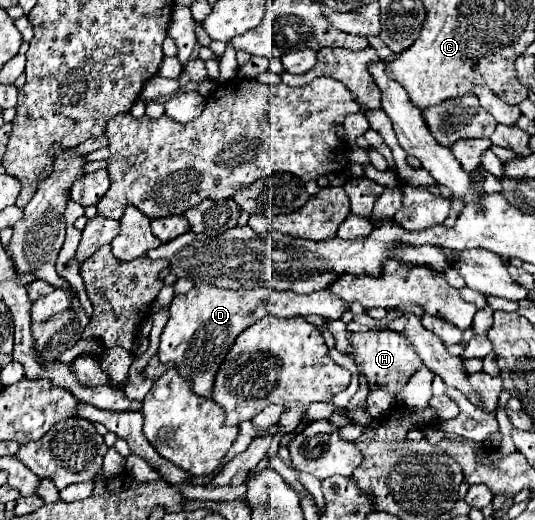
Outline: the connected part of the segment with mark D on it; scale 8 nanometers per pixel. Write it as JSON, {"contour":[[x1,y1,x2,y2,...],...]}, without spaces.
{"contour":[[196,284,190,292,178,294,170,306,170,320,162,332,158,356,160,362,174,362,180,376,194,382,194,392,212,398,212,382,216,370,234,340,242,330,258,322,260,318,274,314,278,318,296,318,318,314,328,320,340,320,344,308,344,300,332,296,328,290,312,292,312,294,296,294,296,292,278,292,272,288,254,288,254,290,226,290,208,284]]}

